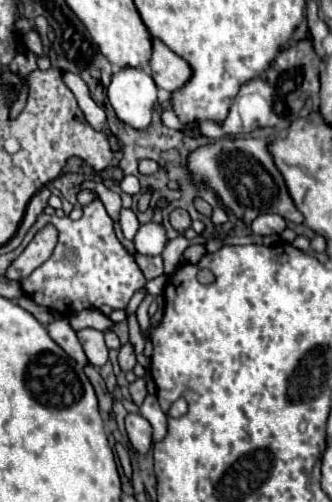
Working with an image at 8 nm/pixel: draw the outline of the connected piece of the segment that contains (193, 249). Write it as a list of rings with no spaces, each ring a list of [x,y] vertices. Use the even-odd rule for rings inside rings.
[[[190,245],[190,247],[186,249],[186,253],[184,253],[184,261],[186,261],[186,263],[194,263],[194,265],[196,265],[204,255],[206,255],[204,245]]]

